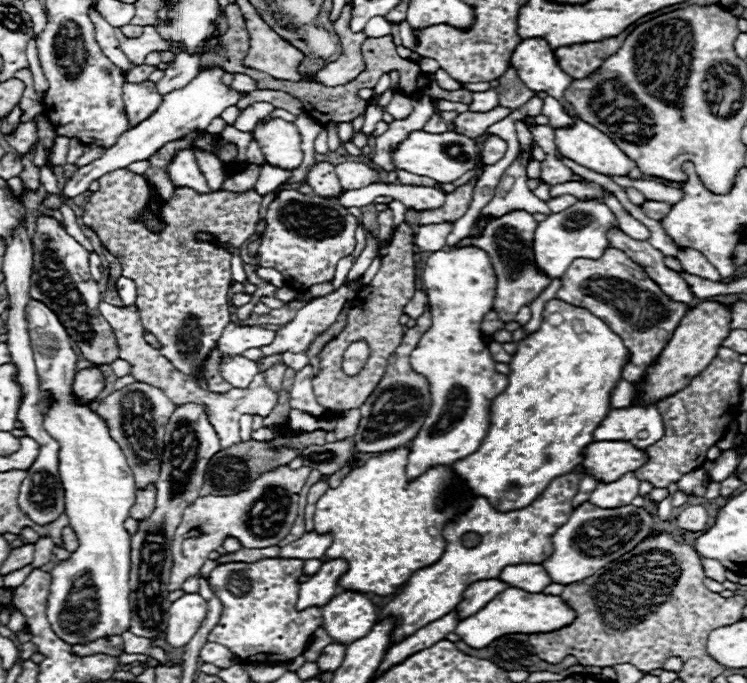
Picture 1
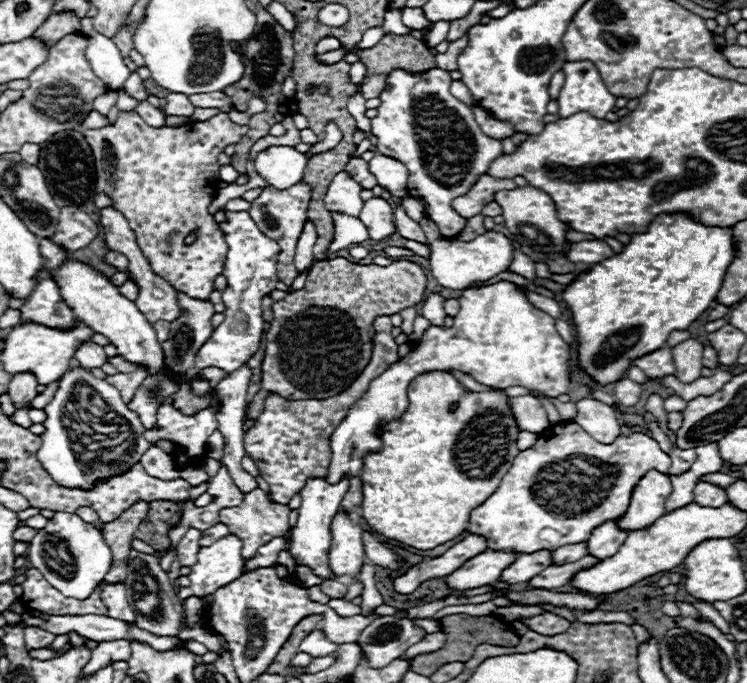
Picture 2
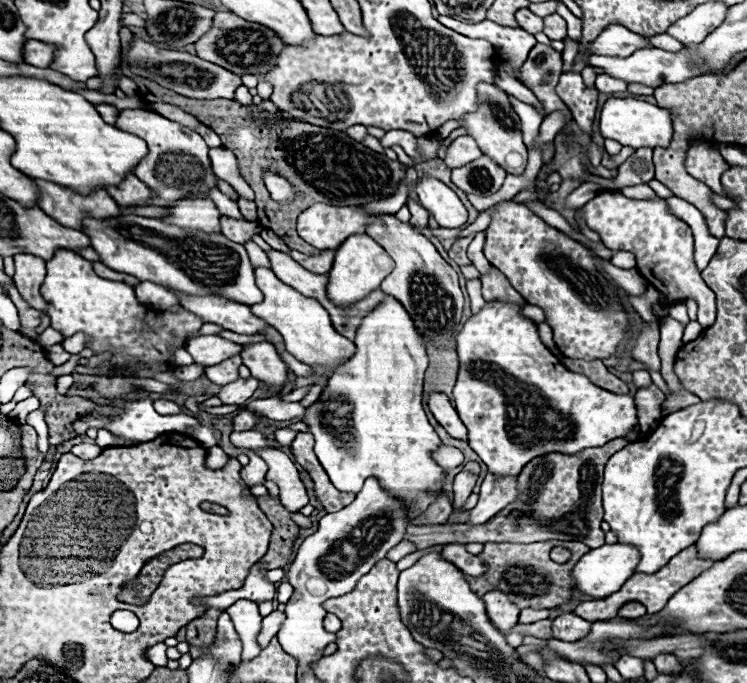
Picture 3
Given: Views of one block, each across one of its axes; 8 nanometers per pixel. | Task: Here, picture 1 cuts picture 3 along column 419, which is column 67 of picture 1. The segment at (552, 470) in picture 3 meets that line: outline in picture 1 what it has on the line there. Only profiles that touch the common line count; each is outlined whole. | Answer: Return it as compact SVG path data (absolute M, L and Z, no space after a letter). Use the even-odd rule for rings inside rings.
M66 526L66 528L62 530L62 540L64 540L64 546L66 546L66 550L68 550L68 552L74 552L74 550L78 548L76 532L74 532L70 526Z

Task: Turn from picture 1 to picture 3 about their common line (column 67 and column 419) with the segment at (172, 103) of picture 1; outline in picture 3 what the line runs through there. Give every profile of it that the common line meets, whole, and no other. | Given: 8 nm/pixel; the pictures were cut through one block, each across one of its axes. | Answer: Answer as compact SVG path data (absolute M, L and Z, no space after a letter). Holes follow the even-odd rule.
M422 178L416 184L416 192L420 204L442 228L460 228L468 222L468 210L444 182L436 178Z

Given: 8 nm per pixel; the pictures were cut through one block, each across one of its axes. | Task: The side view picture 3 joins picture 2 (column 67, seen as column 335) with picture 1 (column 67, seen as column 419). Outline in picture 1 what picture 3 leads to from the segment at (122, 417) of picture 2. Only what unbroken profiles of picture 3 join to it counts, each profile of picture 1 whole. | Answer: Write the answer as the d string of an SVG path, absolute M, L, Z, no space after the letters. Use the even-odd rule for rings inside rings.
M30 300L26 306L26 322L40 390L52 398L44 414L44 428L60 444L58 468L66 494L66 516L80 542L78 550L50 572L52 582L46 616L52 630L68 644L116 636L130 626L130 534L124 528L124 520L136 502L134 476L122 448L112 440L106 420L92 412L90 404L80 404L72 392L78 354L72 350L70 336L58 316L40 300Z

